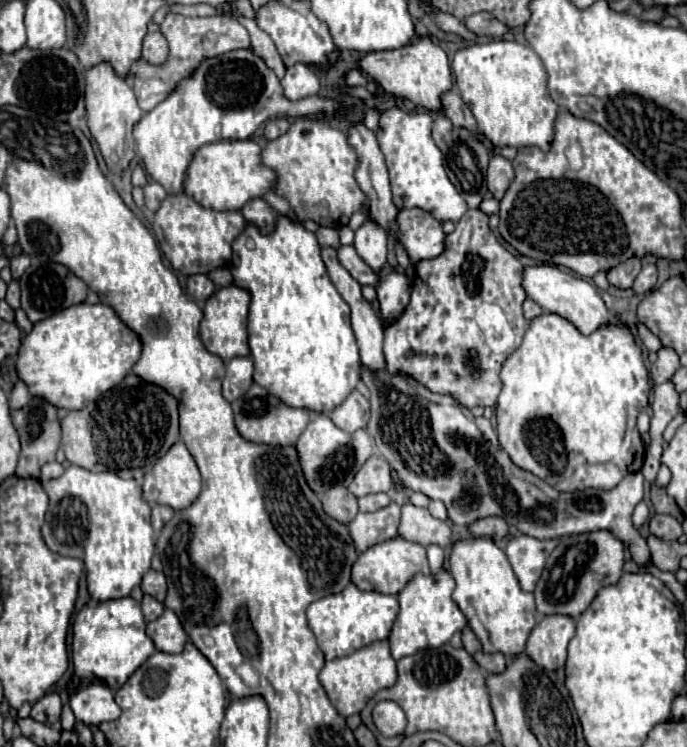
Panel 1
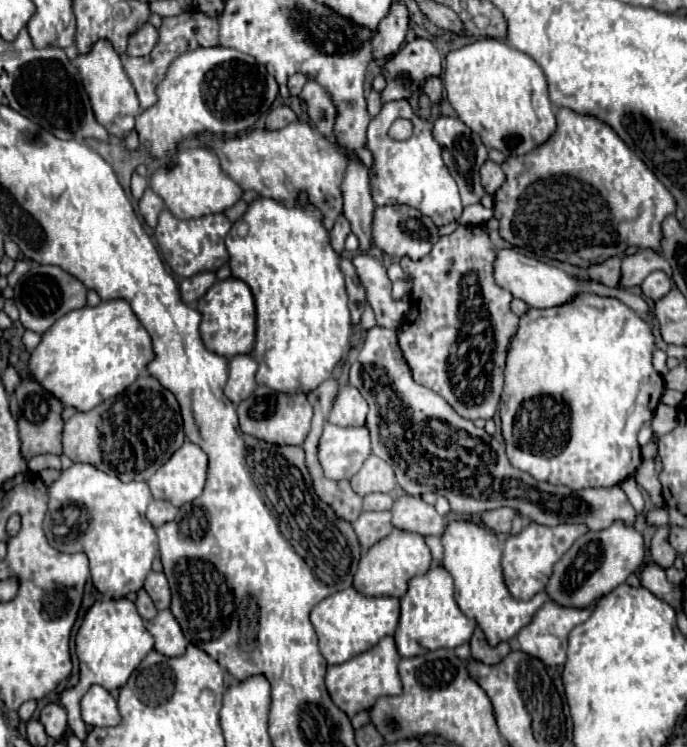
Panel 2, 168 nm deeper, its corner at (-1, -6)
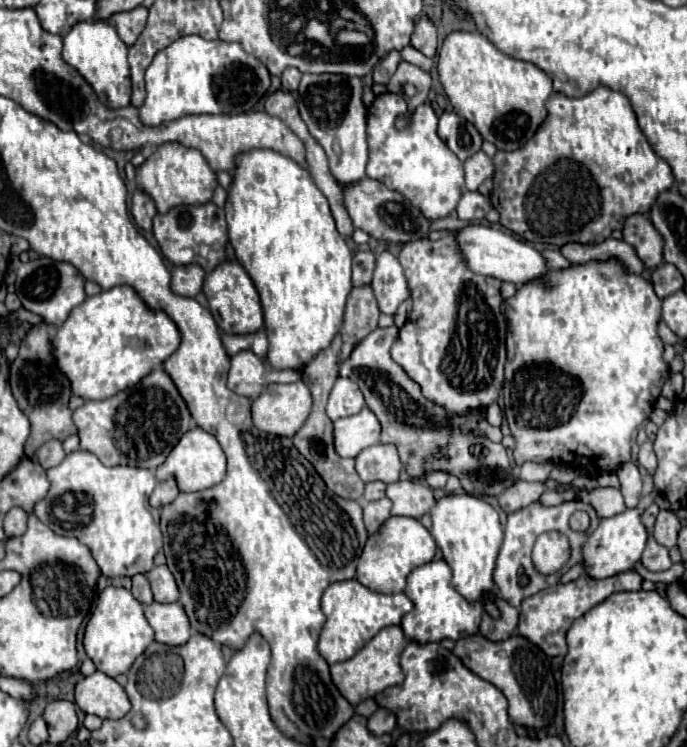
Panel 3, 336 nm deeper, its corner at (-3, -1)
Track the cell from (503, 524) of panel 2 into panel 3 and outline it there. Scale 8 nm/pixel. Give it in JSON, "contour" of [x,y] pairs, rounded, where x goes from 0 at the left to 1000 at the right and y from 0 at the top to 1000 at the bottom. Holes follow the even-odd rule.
{"contour":[[[751,643],[742,653],[737,653],[734,661],[728,661],[728,677],[734,685],[757,683],[774,672],[780,672],[795,659],[792,645],[766,645]]]}

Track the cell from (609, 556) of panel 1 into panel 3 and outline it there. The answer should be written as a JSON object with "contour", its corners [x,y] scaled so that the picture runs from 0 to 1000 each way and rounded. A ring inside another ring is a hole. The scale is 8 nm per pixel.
{"contour":[[[952,661],[934,664],[929,677],[920,683],[908,683],[905,688],[897,688],[891,693],[879,693],[873,696],[873,704],[859,715],[847,742],[850,742],[850,755],[853,755],[853,768],[862,774],[888,774],[891,768],[908,766],[908,763],[920,763],[926,752],[932,752],[932,744],[940,734],[940,723],[943,723],[943,710],[934,701],[932,691],[940,683],[940,672],[949,672]]]}

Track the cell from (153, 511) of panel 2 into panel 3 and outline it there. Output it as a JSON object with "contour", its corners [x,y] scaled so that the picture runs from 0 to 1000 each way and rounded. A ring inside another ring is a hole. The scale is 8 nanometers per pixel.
{"contour":[[[245,640],[245,643],[233,643],[224,653],[224,659],[218,661],[218,672],[221,677],[233,680],[233,677],[242,677],[245,672],[250,672],[256,664],[259,664],[259,651],[256,651],[256,643],[253,640]]]}

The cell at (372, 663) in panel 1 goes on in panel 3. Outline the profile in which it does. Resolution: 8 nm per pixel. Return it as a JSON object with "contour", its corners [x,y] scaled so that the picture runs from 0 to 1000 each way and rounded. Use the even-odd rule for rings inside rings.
{"contour":[[[565,838],[553,843],[518,878],[501,886],[489,886],[480,892],[483,910],[495,929],[512,942],[521,945],[533,934],[544,934],[550,926],[556,926],[565,918],[576,918],[588,913],[588,900],[582,894],[582,876],[588,865],[594,862],[594,854],[588,851],[582,838]]]}

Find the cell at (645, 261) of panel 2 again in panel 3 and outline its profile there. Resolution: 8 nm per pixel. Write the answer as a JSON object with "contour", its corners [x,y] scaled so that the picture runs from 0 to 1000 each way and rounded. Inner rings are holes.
{"contour":[[[920,286],[908,295],[908,324],[914,324],[932,348],[940,353],[940,359],[955,359],[964,353],[964,332],[967,321],[961,311],[949,303],[946,292],[937,286]]]}

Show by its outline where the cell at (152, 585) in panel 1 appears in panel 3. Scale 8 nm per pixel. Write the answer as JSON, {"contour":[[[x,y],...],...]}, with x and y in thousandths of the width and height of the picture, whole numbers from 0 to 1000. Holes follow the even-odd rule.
{"contour":[[[224,758],[215,766],[215,776],[221,782],[227,806],[259,806],[262,803],[259,782],[256,782],[250,766],[245,763],[245,758]]]}

